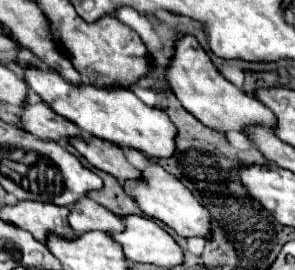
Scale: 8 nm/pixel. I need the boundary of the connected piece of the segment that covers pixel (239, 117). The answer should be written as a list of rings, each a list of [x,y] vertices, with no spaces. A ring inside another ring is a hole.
[[[182,35],[176,39],[174,55],[166,65],[166,81],[184,109],[188,109],[196,119],[216,131],[242,131],[244,127],[258,123],[264,127],[274,127],[276,117],[268,111],[256,97],[240,91],[228,79],[224,79],[212,65],[208,53],[200,47],[194,35]]]

